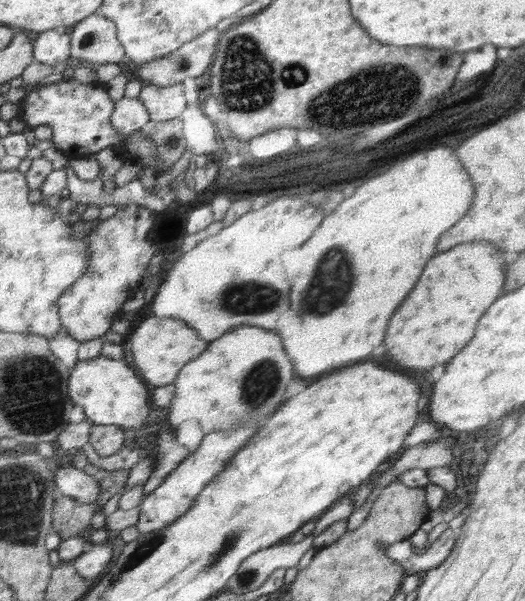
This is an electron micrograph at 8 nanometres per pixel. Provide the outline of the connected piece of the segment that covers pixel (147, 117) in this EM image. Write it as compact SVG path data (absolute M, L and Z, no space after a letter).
M140 96L124 97L117 101L117 111L113 115L113 124L126 137L142 130L152 120L149 107Z

